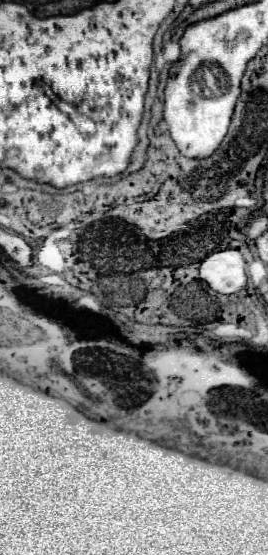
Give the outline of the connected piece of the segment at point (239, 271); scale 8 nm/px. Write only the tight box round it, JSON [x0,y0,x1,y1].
[201,250,247,294]

